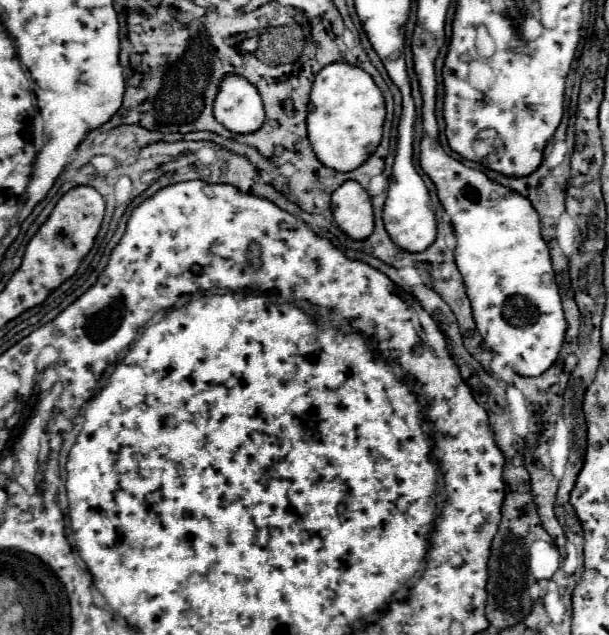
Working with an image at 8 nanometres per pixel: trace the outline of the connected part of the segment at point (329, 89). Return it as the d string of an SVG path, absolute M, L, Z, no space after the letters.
M333 62L317 74L311 90L307 132L313 152L325 166L337 172L359 168L379 146L383 124L385 98L363 68L349 62Z

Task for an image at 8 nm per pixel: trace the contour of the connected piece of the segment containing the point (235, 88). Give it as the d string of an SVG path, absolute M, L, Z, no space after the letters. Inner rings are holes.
M227 74L219 82L213 112L217 122L237 134L255 132L265 120L259 90L239 74Z

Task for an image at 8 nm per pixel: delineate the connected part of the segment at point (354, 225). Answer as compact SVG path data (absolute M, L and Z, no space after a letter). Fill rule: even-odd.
M343 182L331 198L335 224L353 240L363 240L373 232L373 206L367 190L355 182Z

